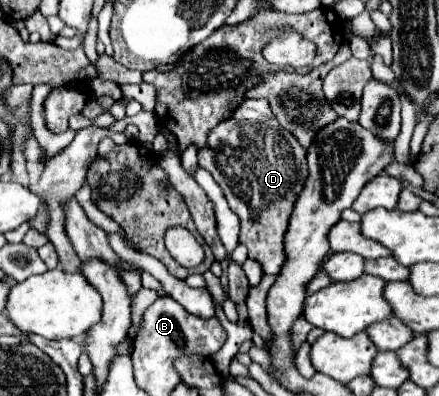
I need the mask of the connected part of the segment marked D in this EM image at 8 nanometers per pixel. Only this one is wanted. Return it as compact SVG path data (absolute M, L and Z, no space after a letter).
M246 98L230 120L220 122L208 136L208 146L198 152L198 164L208 170L222 188L230 208L242 222L240 244L248 248L248 258L258 260L264 268L264 278L248 294L248 322L266 342L272 340L272 328L268 324L266 294L276 282L286 252L284 234L288 230L288 218L294 210L294 202L308 178L306 150L284 130L272 116L266 100Z

